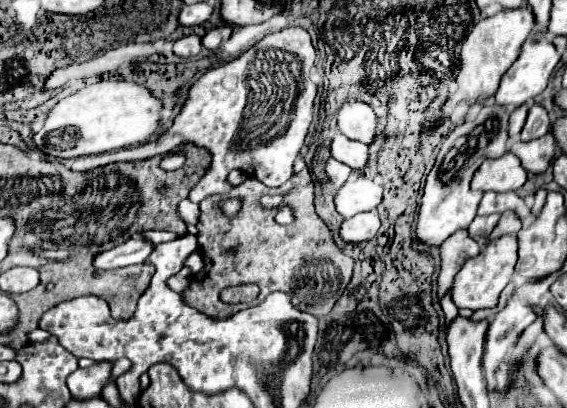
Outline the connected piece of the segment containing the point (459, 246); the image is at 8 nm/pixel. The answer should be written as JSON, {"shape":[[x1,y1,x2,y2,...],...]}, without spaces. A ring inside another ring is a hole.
{"shape":[[462,229,462,231,454,233,450,239,446,239,446,243,440,247,438,299,442,299,448,293,450,285,454,281,454,275,462,269,466,259,478,255,478,251,480,251,480,245,468,237,466,229]]}

